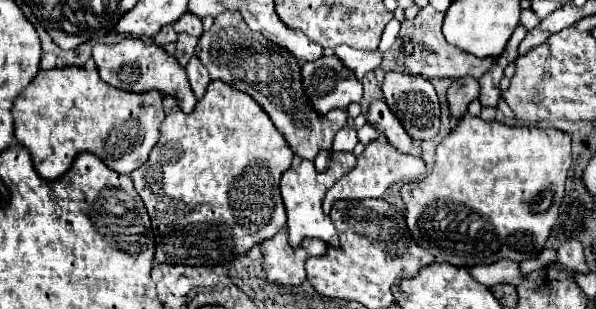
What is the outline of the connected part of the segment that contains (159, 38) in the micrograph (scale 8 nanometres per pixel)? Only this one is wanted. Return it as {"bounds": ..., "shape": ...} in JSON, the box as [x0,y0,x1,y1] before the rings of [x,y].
{"bounds":[153,26,177,46],"shape":[[[163,26],[161,32],[157,36],[153,36],[153,42],[163,46],[163,44],[169,44],[169,42],[175,42],[177,40],[177,34],[173,30],[173,26]]]}

